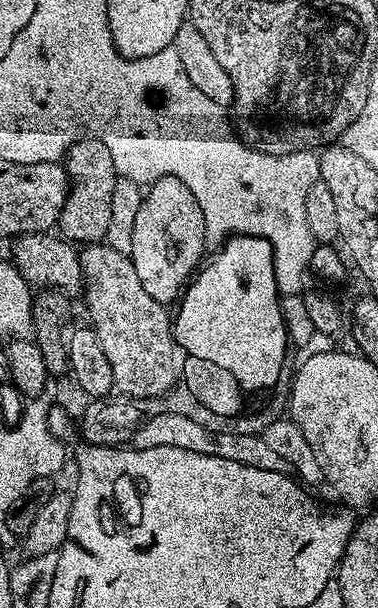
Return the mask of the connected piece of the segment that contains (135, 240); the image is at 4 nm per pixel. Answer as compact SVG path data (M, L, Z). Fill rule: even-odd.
M164 176L150 184L142 195L140 212L136 212L136 228L132 230L132 252L129 254L136 268L136 276L140 276L140 284L144 284L144 292L148 292L148 296L157 302L177 303L199 269L203 261L202 253L207 253L207 250L204 212L192 189L172 176Z

